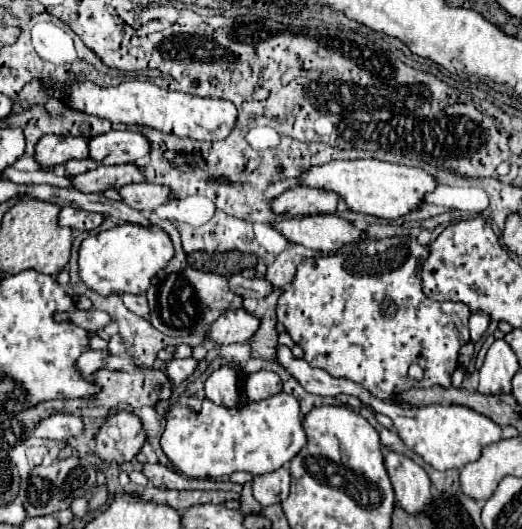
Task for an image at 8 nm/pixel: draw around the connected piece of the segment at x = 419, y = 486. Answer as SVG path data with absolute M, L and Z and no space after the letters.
M387 451L385 455L385 469L389 473L393 491L395 491L395 501L409 513L425 511L431 503L431 493L429 493L429 477L419 467L413 459L397 453L397 451Z

